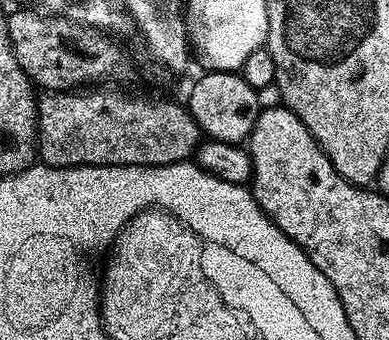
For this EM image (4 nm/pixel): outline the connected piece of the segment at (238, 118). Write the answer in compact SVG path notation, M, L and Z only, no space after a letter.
M206 70L204 74L189 91L187 106L193 114L193 120L209 139L244 144L255 129L255 121L263 109L263 102L257 96L260 95L258 88L247 85L245 78L235 71Z

